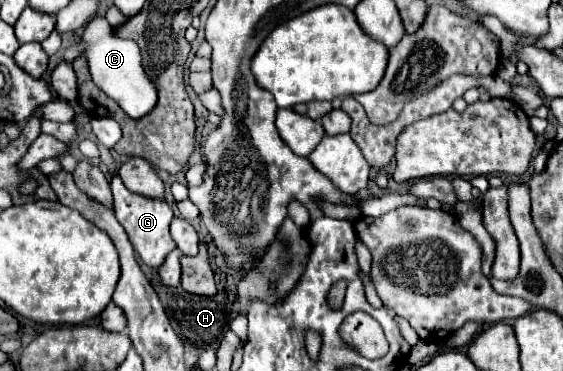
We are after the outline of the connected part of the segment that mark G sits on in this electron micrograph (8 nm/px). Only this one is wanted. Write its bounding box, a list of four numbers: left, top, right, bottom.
[112,175,176,269]

